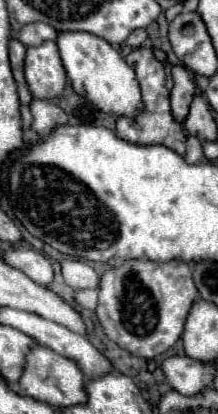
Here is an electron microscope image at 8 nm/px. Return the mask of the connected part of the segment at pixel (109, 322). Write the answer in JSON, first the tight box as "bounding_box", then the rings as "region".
{"bounding_box":[96,259,198,359],"region":[[[126,259],[122,265],[108,269],[98,287],[96,317],[118,347],[132,355],[154,359],[166,353],[182,335],[184,321],[192,303],[198,299],[190,265],[184,261],[154,263],[148,259]]]}

